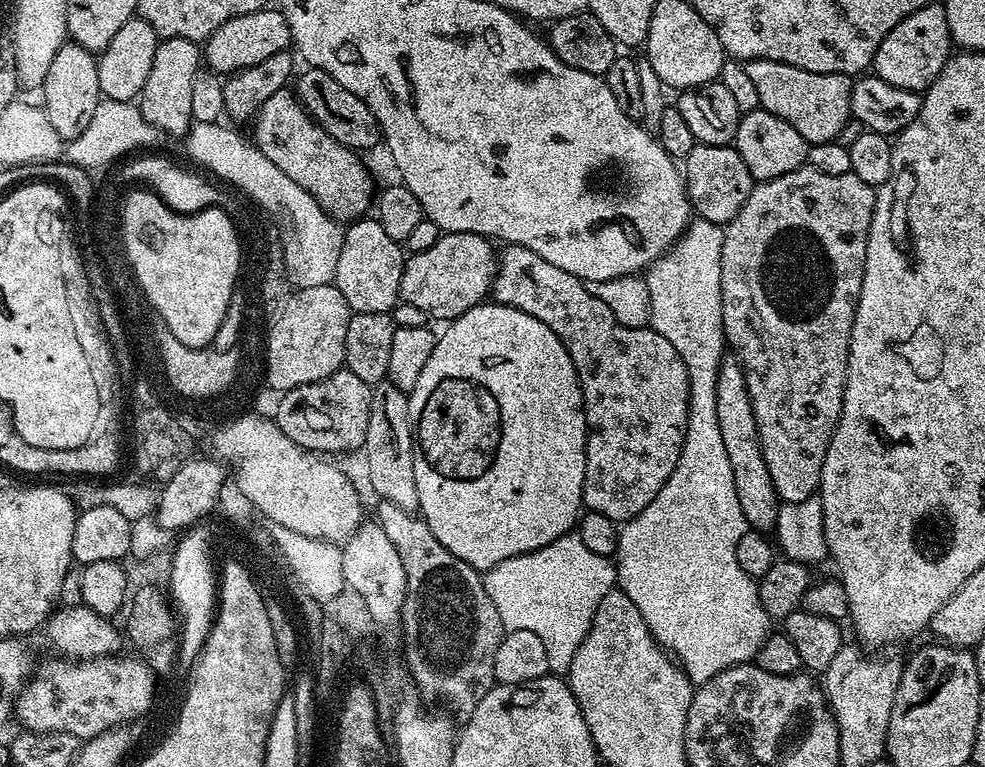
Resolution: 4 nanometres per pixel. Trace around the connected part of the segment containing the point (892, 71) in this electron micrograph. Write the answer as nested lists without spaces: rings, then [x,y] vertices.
[[[930,2],[922,10],[914,10],[878,46],[874,61],[875,75],[881,76],[890,86],[905,88],[911,92],[923,93],[938,78],[942,66],[953,51],[952,35],[946,22],[946,10],[943,3]]]

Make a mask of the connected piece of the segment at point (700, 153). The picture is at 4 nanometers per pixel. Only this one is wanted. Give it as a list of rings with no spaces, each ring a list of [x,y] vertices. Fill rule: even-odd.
[[[697,143],[682,161],[682,175],[693,213],[701,220],[721,226],[728,225],[739,214],[754,187],[750,170],[746,170],[746,162],[742,162],[735,147],[726,144],[710,146]]]

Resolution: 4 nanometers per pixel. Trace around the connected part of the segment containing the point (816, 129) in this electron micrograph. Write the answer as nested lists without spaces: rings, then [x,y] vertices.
[[[750,60],[744,64],[746,75],[754,82],[758,90],[758,102],[765,112],[782,118],[782,122],[790,122],[798,134],[807,140],[809,145],[821,144],[837,139],[847,124],[850,124],[852,114],[853,81],[842,74],[814,74],[810,70],[802,70],[798,66],[790,66],[773,60]]]

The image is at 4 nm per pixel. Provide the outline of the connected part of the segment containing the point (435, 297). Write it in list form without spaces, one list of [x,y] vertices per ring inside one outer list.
[[[445,232],[440,235],[434,246],[427,250],[413,252],[405,259],[402,270],[402,282],[400,283],[400,300],[414,298],[418,310],[422,310],[433,321],[444,320],[451,322],[458,319],[466,310],[470,310],[476,304],[481,303],[492,291],[492,279],[496,276],[498,252],[493,241],[487,236],[470,234],[469,232]]]

